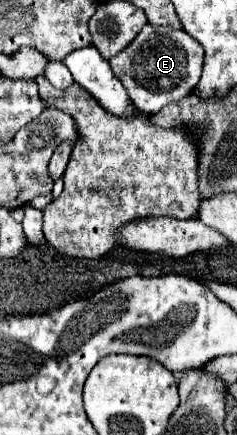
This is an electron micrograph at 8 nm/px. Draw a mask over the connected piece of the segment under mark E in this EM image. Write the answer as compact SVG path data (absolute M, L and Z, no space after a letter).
M147 24L125 50L109 60L109 64L127 88L133 104L145 114L157 114L163 106L177 102L195 90L195 84L201 78L203 56L203 46L199 46L185 30Z

